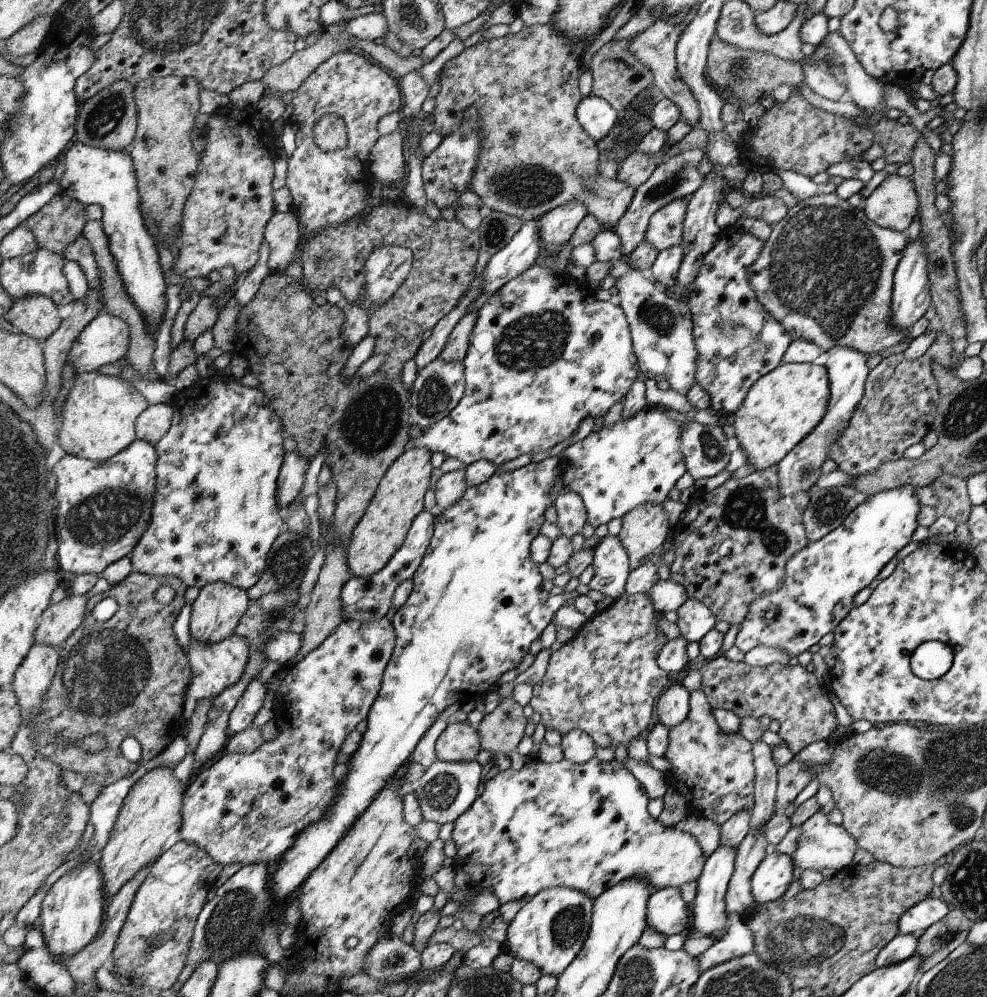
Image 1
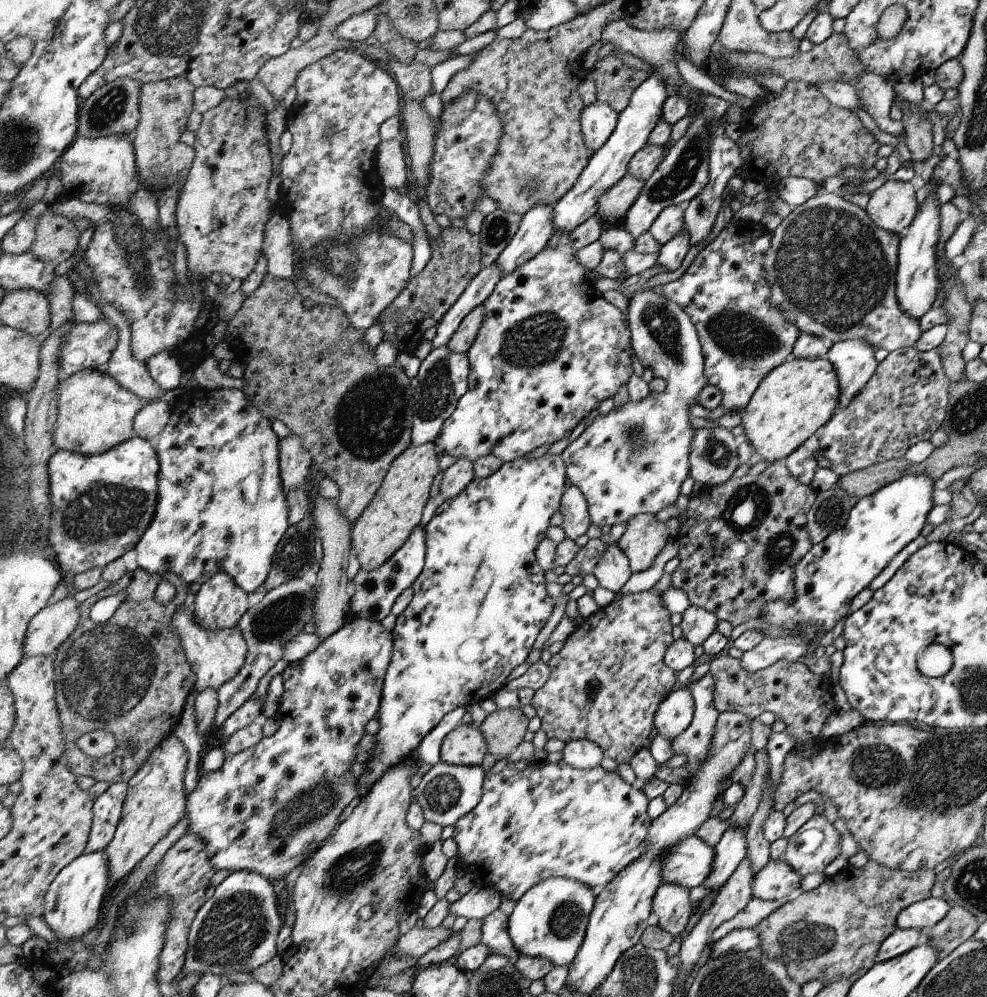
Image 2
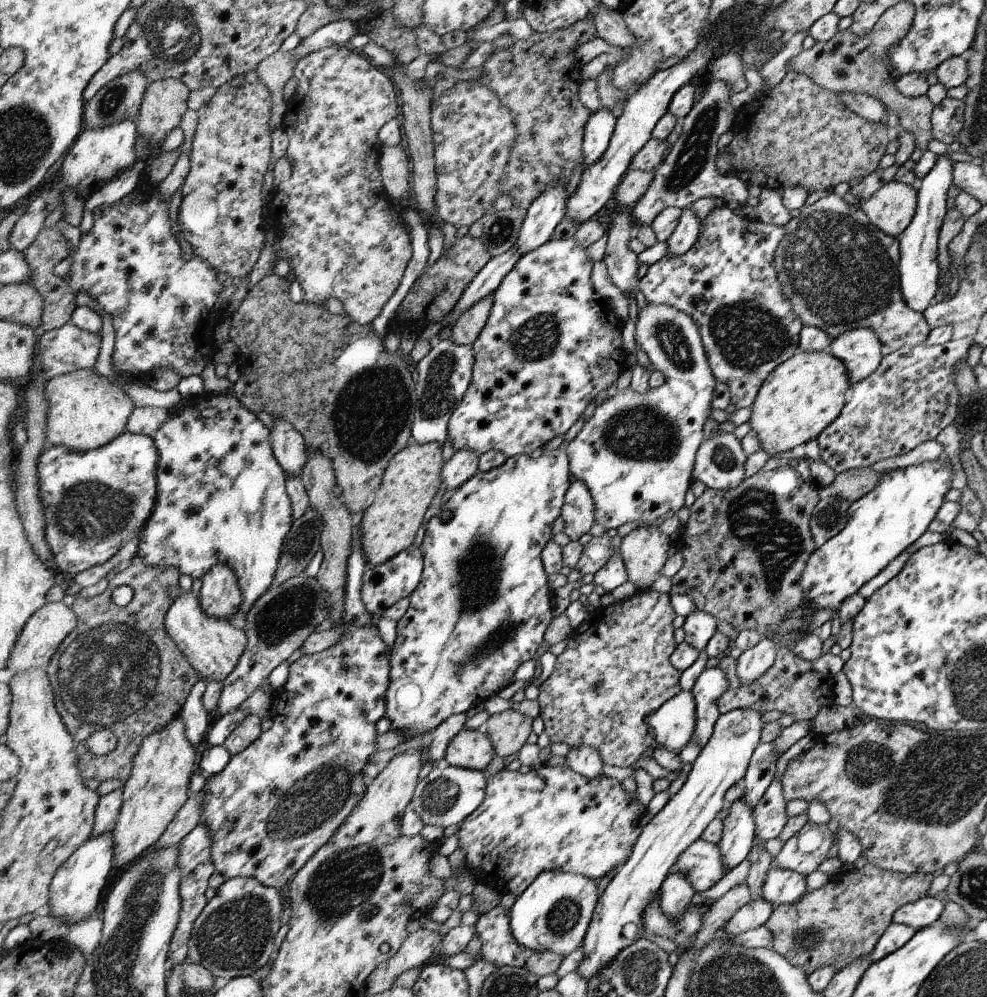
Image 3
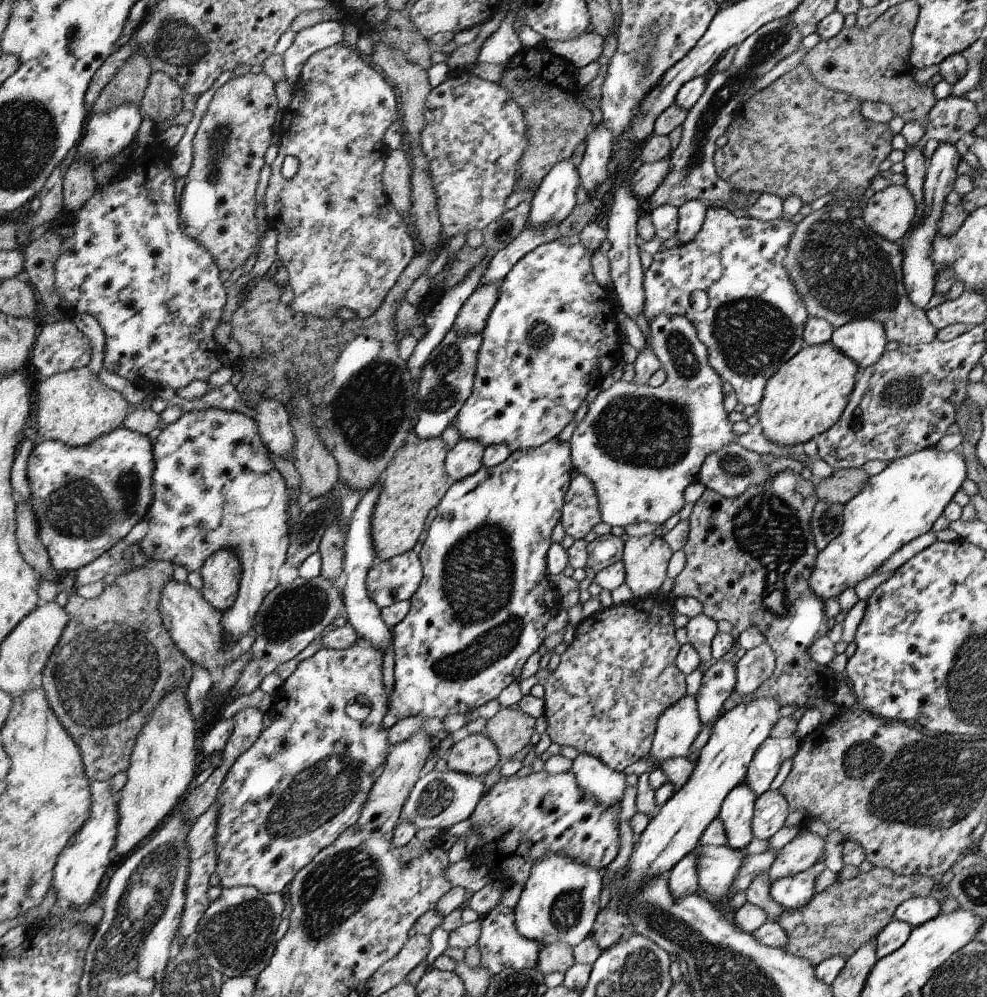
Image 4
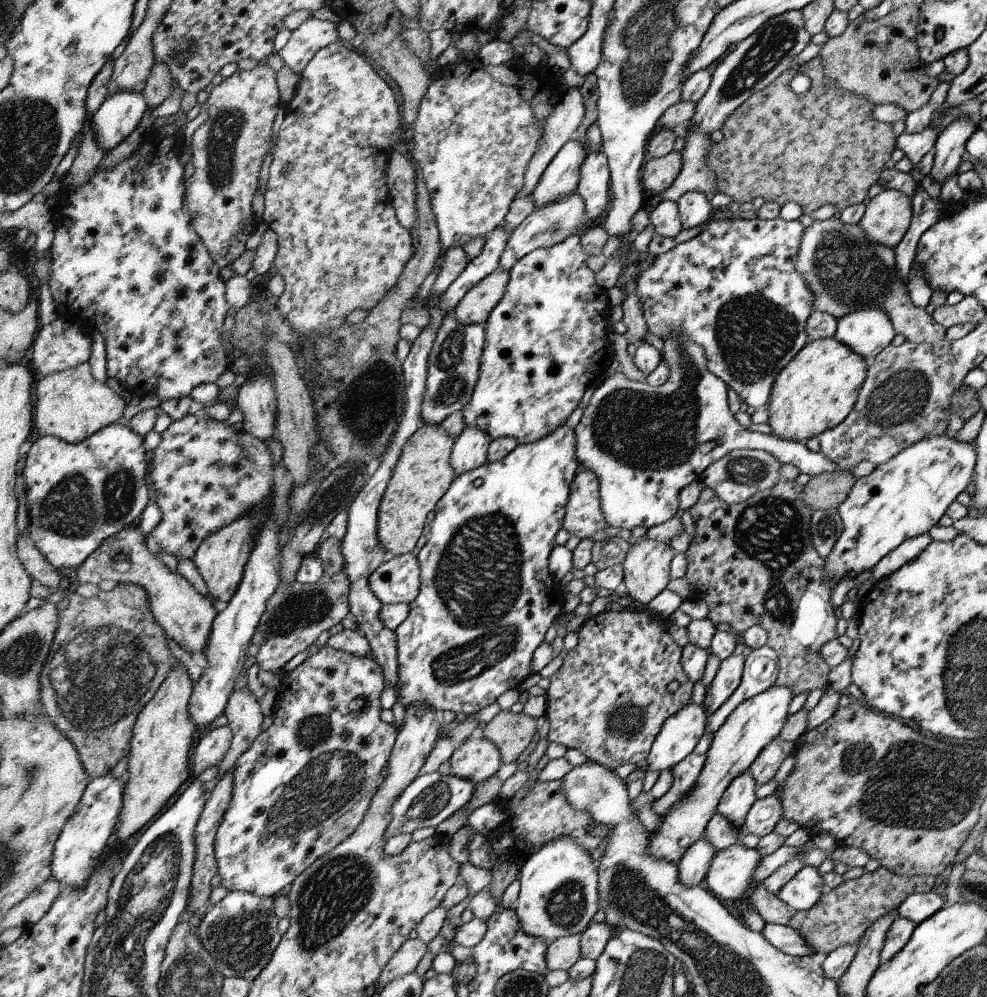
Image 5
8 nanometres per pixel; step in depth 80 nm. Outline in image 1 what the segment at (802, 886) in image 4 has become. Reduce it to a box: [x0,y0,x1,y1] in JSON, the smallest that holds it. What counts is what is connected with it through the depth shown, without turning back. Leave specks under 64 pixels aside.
[751,850,794,904]

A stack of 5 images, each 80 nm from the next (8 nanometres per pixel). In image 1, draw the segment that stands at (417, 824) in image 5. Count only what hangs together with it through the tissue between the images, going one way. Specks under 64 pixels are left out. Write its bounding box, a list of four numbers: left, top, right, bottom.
[414,759,485,825]

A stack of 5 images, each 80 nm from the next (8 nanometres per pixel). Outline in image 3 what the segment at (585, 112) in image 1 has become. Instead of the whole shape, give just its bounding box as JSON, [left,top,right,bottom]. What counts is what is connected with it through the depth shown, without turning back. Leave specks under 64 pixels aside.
[584,109,617,167]

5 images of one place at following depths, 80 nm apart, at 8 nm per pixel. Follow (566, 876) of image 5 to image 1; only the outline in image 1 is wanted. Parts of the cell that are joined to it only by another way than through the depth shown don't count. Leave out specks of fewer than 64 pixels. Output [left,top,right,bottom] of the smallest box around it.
[505,887,593,975]

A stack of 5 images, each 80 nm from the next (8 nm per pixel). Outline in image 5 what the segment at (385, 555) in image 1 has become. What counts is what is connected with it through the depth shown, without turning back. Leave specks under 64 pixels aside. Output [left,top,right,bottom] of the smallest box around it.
[377,424,456,556]

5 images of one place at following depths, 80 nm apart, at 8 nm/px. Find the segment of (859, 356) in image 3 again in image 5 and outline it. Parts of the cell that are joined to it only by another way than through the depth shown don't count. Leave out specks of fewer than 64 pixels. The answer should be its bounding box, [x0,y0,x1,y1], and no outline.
[833,307,895,365]

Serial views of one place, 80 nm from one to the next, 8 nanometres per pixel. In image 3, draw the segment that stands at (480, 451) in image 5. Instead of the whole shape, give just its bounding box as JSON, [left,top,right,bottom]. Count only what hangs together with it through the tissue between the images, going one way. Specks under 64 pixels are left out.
[442,451,479,490]

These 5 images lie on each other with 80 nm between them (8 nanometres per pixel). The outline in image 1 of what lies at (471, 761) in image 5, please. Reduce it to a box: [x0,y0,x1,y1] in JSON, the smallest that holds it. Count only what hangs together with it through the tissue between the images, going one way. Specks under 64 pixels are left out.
[435,720,481,761]

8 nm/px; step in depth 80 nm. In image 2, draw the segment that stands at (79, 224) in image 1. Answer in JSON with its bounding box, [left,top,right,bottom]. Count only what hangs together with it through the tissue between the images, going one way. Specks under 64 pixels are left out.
[33,202,80,264]

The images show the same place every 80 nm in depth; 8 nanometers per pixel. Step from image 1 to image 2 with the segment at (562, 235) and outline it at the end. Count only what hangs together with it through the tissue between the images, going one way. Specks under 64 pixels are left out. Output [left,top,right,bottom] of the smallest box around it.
[553,74,668,232]

